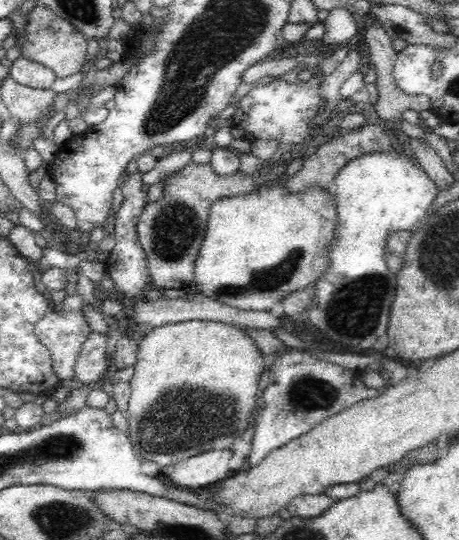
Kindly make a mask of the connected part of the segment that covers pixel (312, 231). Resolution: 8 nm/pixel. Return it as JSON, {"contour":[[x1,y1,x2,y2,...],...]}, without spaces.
{"contour":[[268,184,268,187,259,191,252,191,246,195,234,195,229,198,222,198,215,202,209,210,207,220,207,229,204,238,199,242,198,253,195,254,194,262,194,285,200,291,200,295,218,301,220,304,227,304,238,310,251,310,252,312,260,312,260,310,268,311,276,302,287,297,288,294,298,293,299,290,308,289,318,281,318,278,330,268,330,242,334,240,334,230,338,226,338,218,336,216,334,195,327,194,322,187,310,185,304,191,290,191,286,186,276,184]]}

